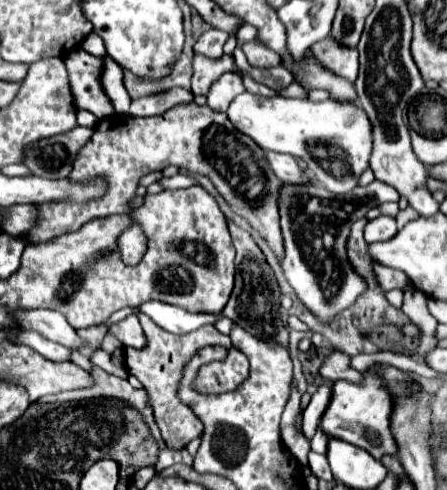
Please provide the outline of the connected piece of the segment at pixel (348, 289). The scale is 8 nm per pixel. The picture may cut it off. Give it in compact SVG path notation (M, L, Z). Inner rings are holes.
M373 180L363 188L355 186L345 196L331 194L317 184L283 186L283 198L279 198L281 230L285 240L283 272L303 306L311 310L321 322L333 322L339 312L355 304L355 300L367 290L367 280L355 272L347 256L347 240L351 232L349 222L355 222L355 218L363 218L371 206L397 200L397 190L381 180Z

